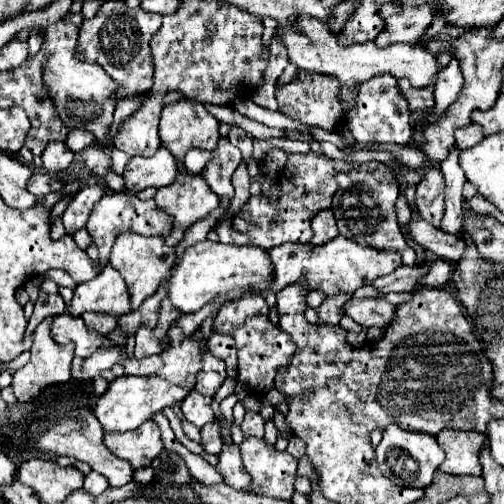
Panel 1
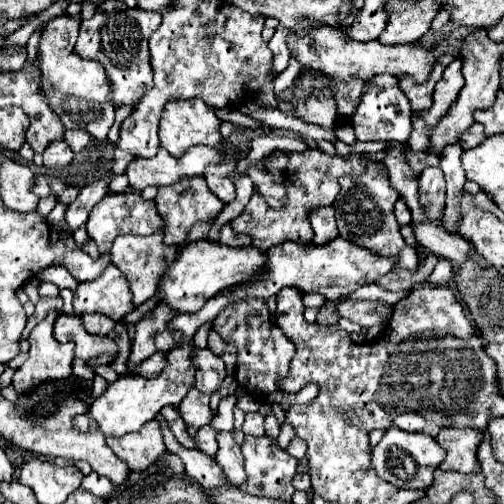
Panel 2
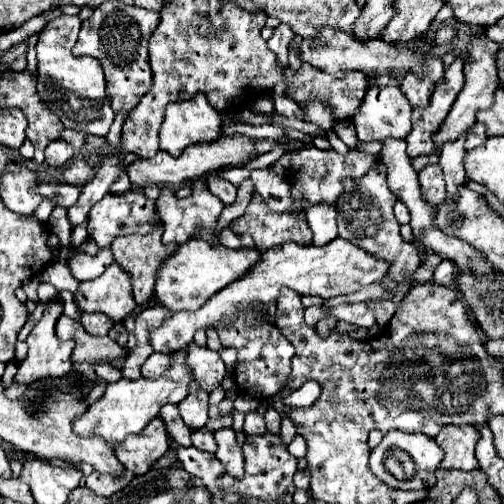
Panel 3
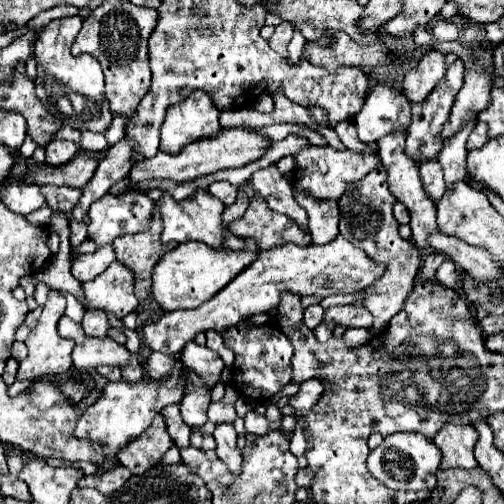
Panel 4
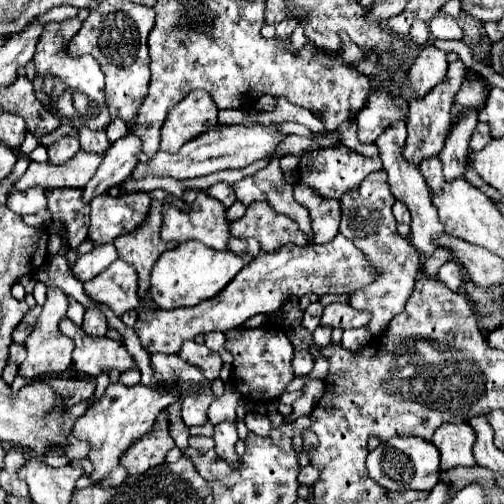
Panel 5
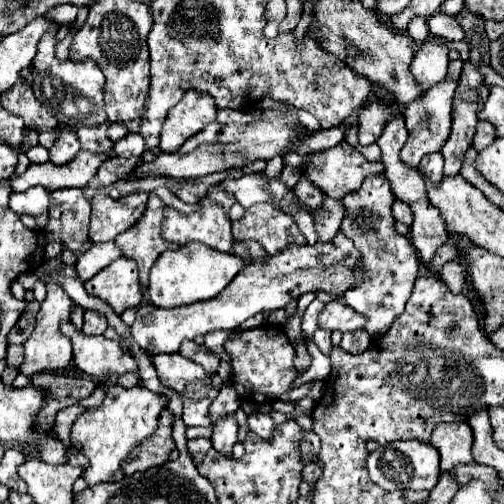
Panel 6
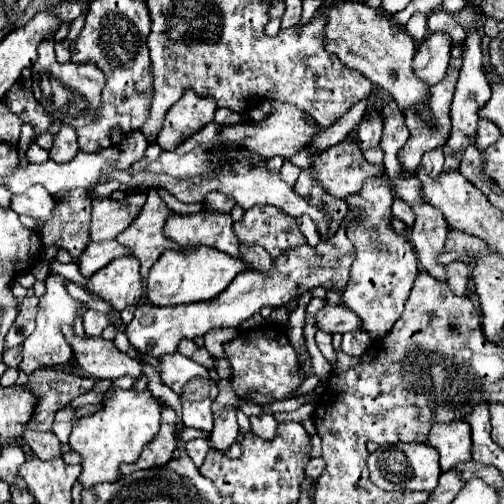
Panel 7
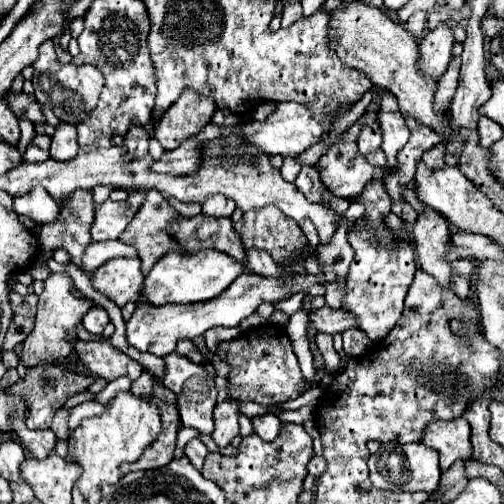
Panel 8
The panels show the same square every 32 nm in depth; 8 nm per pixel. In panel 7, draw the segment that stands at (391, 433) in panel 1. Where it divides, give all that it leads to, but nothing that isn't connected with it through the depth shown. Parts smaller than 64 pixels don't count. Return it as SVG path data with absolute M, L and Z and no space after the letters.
M384 444L374 454L368 456L368 470L370 480L382 490L426 490L432 492L438 486L440 466L438 466L438 452L428 444Z

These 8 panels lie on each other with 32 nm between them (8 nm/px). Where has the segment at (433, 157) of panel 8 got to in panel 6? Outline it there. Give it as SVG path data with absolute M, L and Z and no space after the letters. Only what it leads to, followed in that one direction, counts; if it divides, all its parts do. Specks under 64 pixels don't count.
M434 152L434 154L426 154L424 160L420 162L420 172L428 174L428 178L438 184L442 180L442 166L444 166L444 158L442 152Z

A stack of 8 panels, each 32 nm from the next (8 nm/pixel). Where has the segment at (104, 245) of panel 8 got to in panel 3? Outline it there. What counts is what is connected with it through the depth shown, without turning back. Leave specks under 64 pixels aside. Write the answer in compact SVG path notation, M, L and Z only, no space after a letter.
M70 248L70 270L72 270L72 276L78 280L78 282L86 282L86 280L94 280L98 278L112 262L114 262L114 254L112 254L112 248L100 248L96 256L90 256L90 254L82 254L82 252L76 252L74 248Z

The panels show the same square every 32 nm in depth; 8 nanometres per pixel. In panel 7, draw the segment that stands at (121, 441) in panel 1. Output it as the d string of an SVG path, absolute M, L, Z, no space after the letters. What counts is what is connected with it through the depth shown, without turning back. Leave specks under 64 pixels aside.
M162 404L162 426L160 432L156 434L156 440L152 440L152 444L144 448L140 460L136 460L134 464L122 464L122 474L164 466L170 462L174 450L176 450L176 412L170 406Z

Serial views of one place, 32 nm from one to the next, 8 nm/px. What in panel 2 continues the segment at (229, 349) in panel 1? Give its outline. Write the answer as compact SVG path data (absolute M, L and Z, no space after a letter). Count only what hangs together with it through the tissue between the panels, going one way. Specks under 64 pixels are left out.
M210 330L208 332L208 348L212 350L212 352L216 352L216 354L226 354L226 344L220 340L220 336L214 332L214 330Z

